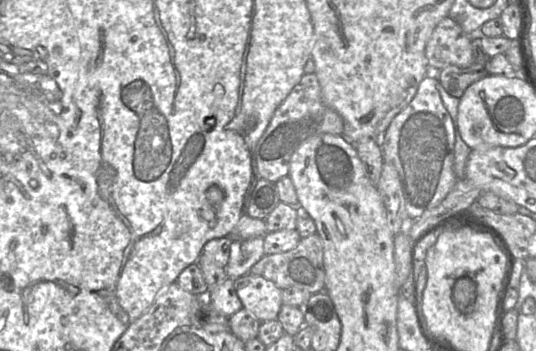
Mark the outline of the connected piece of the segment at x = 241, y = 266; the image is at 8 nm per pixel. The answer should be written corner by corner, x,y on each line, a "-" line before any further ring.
263,238
248,240
233,239
230,245
230,257
224,267
227,276
233,281
249,274
251,267
263,256

